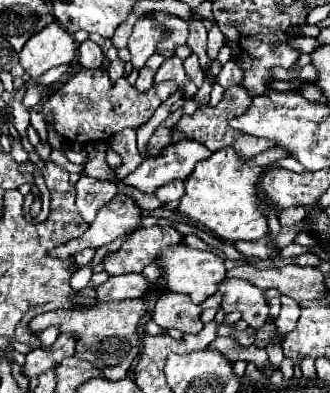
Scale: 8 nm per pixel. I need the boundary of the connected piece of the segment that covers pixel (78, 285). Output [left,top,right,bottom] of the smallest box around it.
[70,265,92,291]

